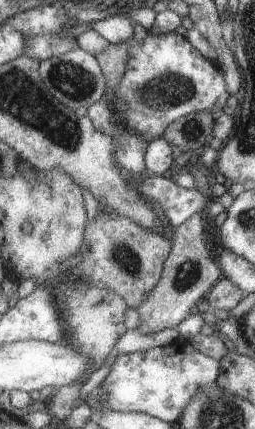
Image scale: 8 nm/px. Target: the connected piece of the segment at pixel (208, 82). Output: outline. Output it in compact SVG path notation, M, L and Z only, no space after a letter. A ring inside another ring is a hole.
M147 32L143 43L133 42L128 53L130 60L120 88L116 93L108 91L108 95L112 98L117 110L121 110L118 113L122 118L122 123L141 135L147 142L161 138L172 122L189 113L197 111L219 112L229 98L223 72L219 68L215 68L213 63L209 62L209 59L183 35L176 33L152 35Z

